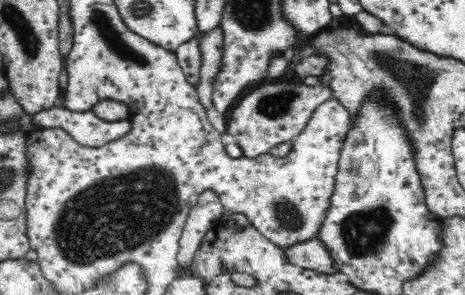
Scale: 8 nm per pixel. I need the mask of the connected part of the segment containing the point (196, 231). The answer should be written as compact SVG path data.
M203 192L199 196L197 204L187 215L179 237L176 256L177 275L183 274L183 270L187 268L203 235L211 228L213 221L225 214L224 206L214 192Z

